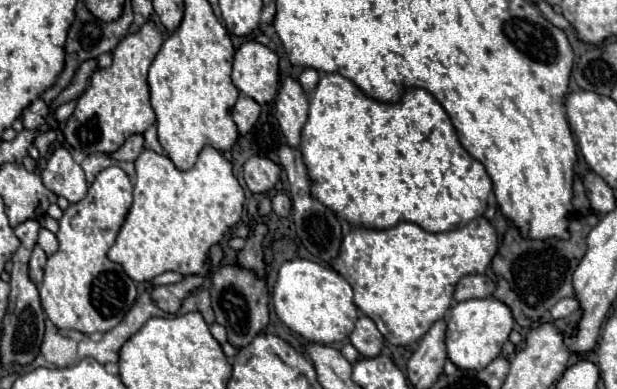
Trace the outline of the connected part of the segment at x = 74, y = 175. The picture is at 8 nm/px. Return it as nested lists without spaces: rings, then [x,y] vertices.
[[[65,147],[53,151],[41,173],[41,181],[49,191],[57,197],[65,197],[69,203],[77,203],[87,195],[85,173]]]

